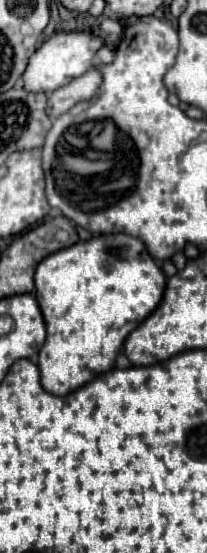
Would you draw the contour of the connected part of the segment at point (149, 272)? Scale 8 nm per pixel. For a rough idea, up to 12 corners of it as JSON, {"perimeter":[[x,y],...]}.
{"perimeter":[[96,235],[40,261],[40,383],[112,369],[166,277],[144,243]]}

